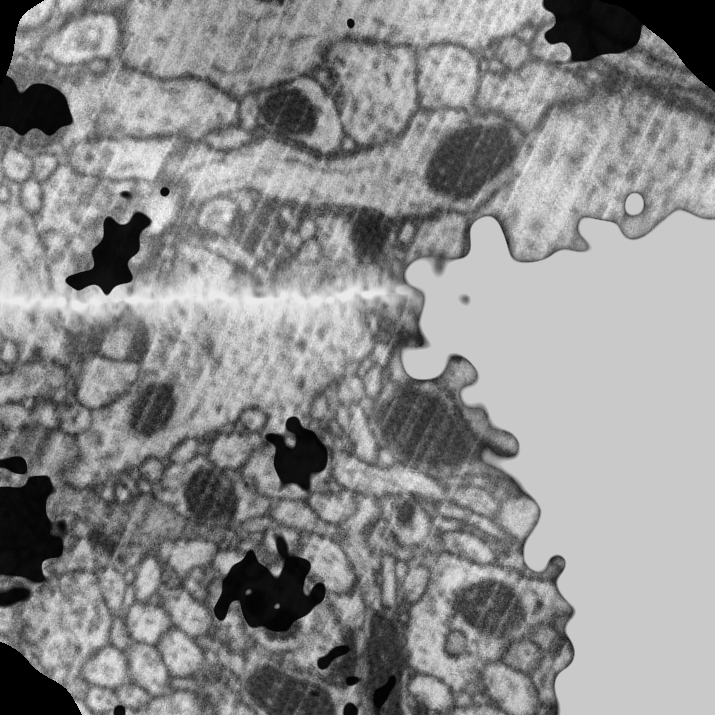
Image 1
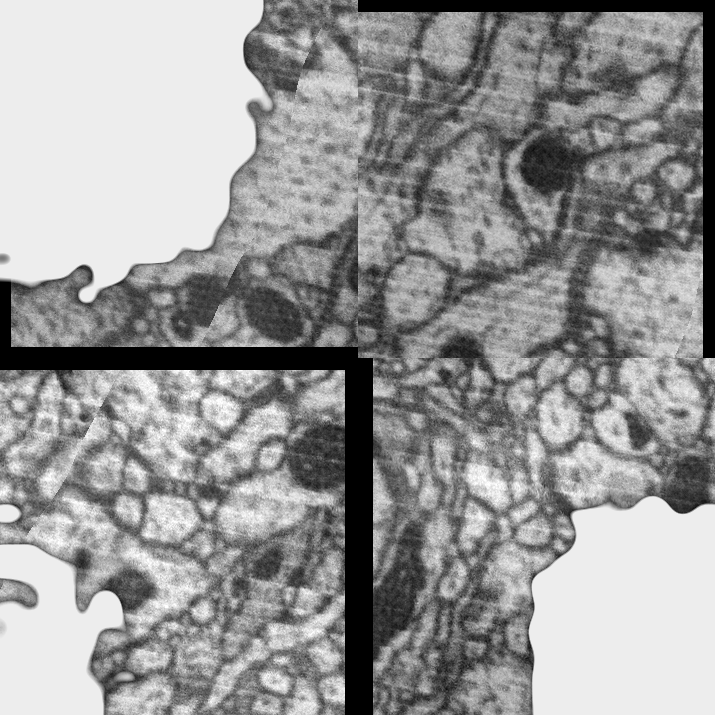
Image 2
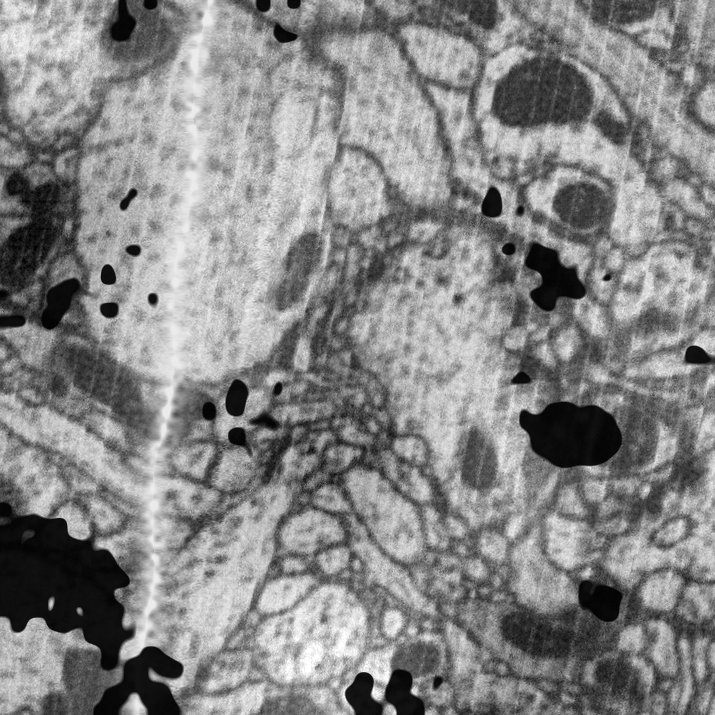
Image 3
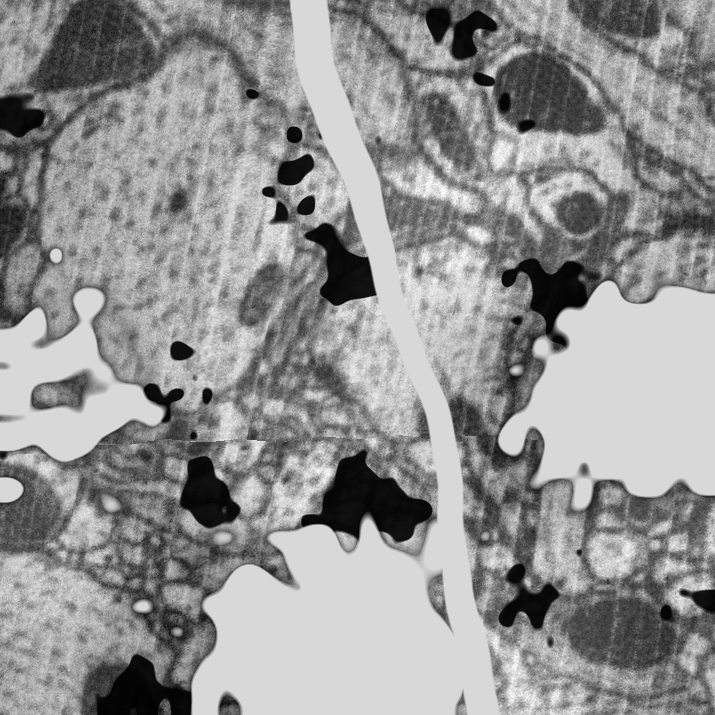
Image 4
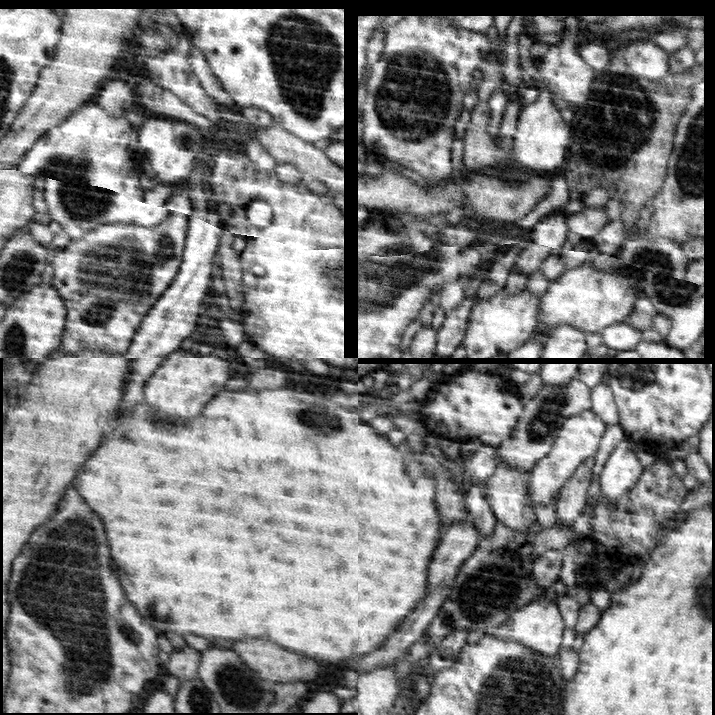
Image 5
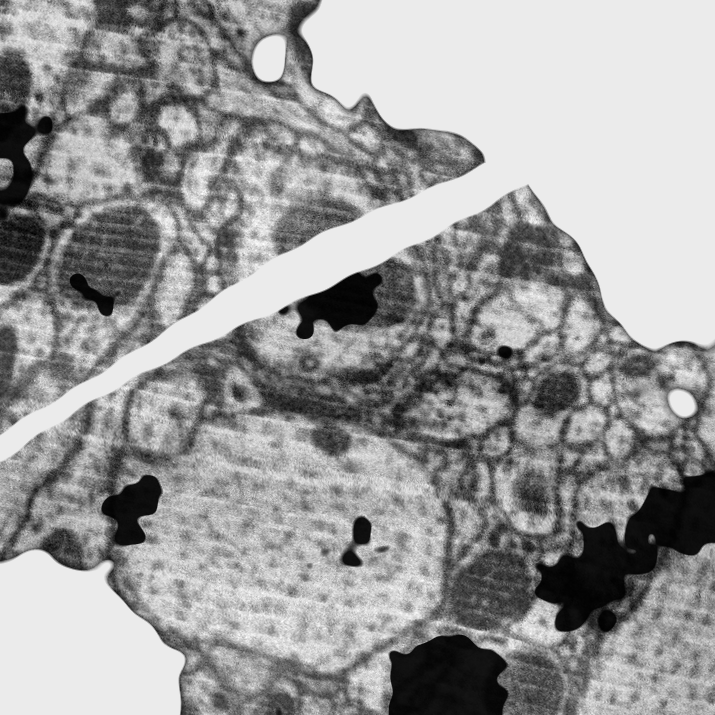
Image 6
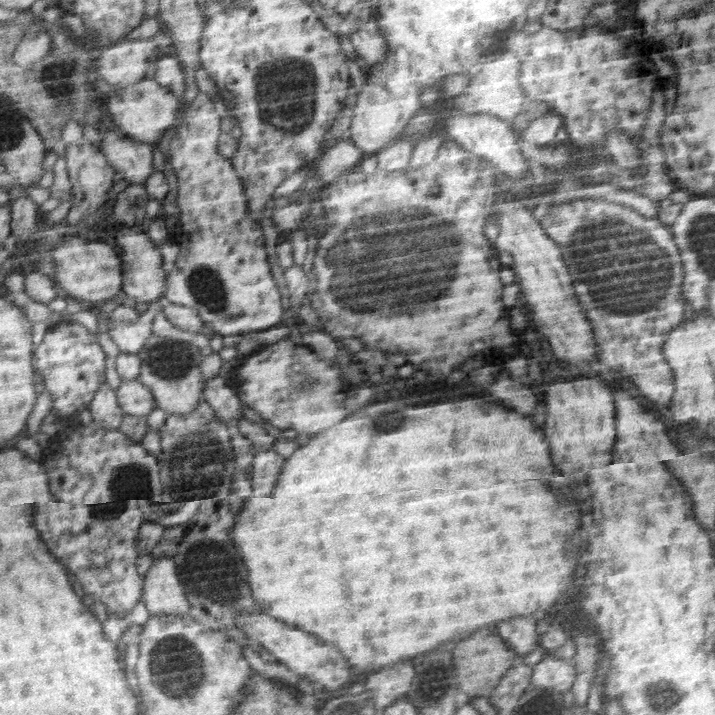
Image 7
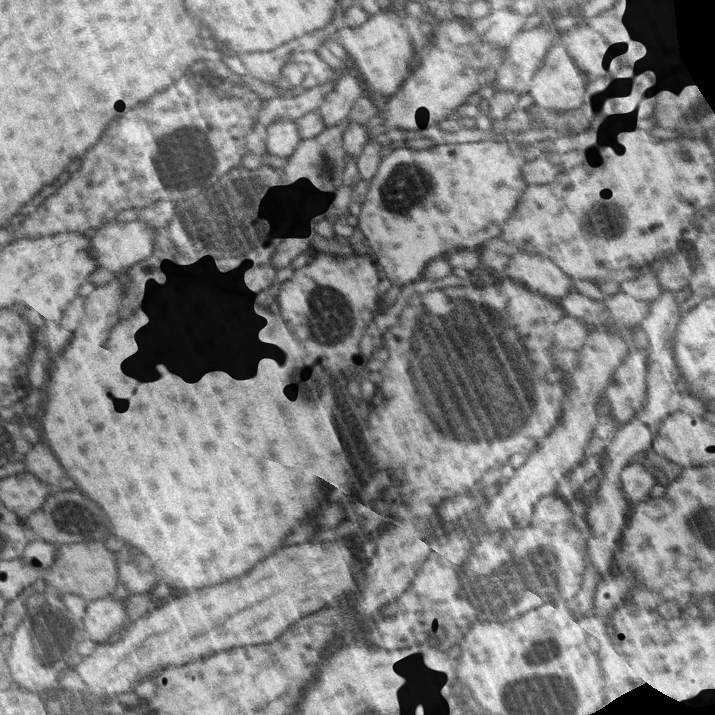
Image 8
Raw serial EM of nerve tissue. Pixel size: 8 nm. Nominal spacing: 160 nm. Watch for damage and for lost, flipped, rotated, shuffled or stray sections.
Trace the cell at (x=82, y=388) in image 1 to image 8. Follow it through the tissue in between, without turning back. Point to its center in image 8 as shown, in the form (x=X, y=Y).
(x=557, y=84)

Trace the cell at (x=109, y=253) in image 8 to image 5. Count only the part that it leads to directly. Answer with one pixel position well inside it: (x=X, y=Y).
(x=538, y=624)

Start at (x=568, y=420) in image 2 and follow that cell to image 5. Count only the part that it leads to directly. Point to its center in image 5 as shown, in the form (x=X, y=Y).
(x=565, y=347)

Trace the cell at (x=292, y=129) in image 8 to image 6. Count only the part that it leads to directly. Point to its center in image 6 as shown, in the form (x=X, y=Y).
(x=589, y=424)

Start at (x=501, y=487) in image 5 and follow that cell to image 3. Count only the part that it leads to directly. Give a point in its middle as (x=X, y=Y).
(x=192, y=462)

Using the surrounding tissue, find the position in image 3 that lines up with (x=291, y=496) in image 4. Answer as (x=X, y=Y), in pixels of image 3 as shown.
(x=292, y=485)

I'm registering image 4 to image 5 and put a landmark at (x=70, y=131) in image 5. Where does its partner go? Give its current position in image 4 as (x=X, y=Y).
(x=586, y=96)

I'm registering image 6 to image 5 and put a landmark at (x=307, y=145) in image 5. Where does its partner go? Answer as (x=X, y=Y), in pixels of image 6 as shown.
(x=324, y=123)

